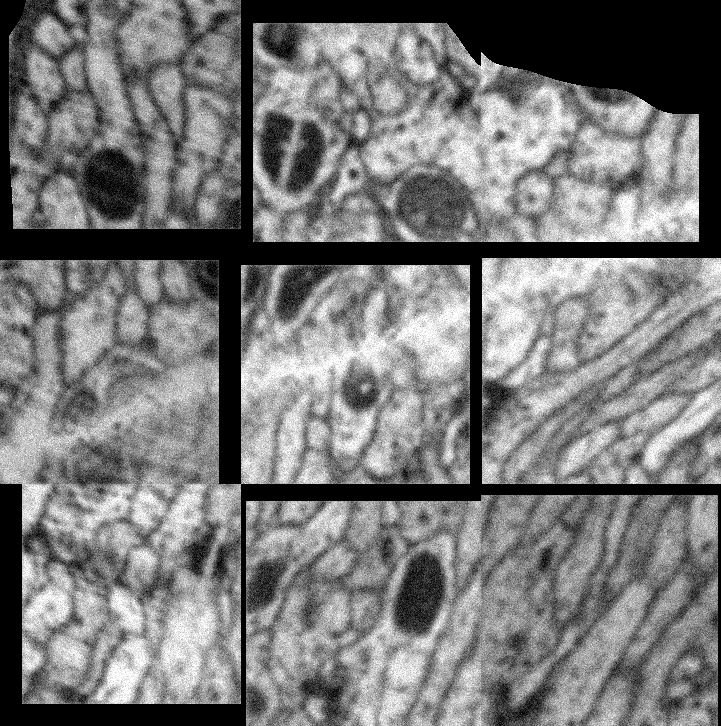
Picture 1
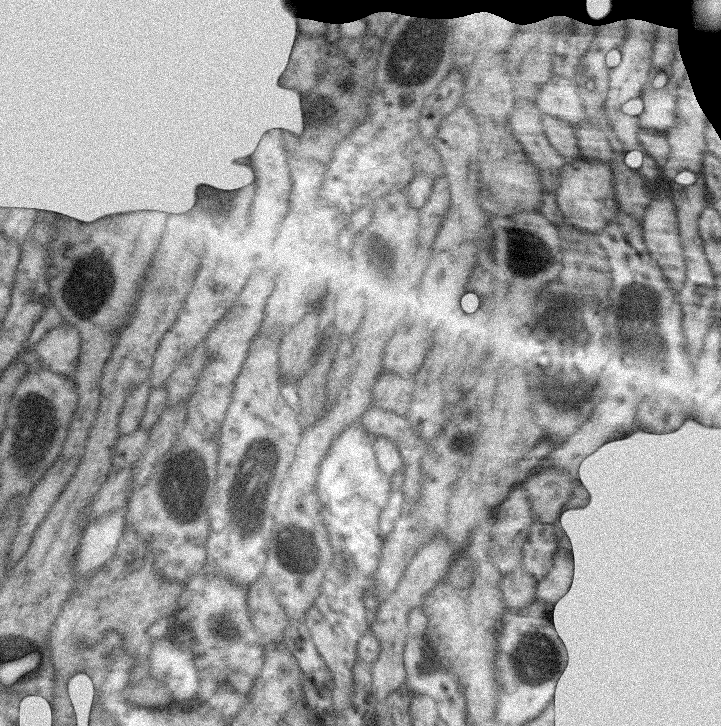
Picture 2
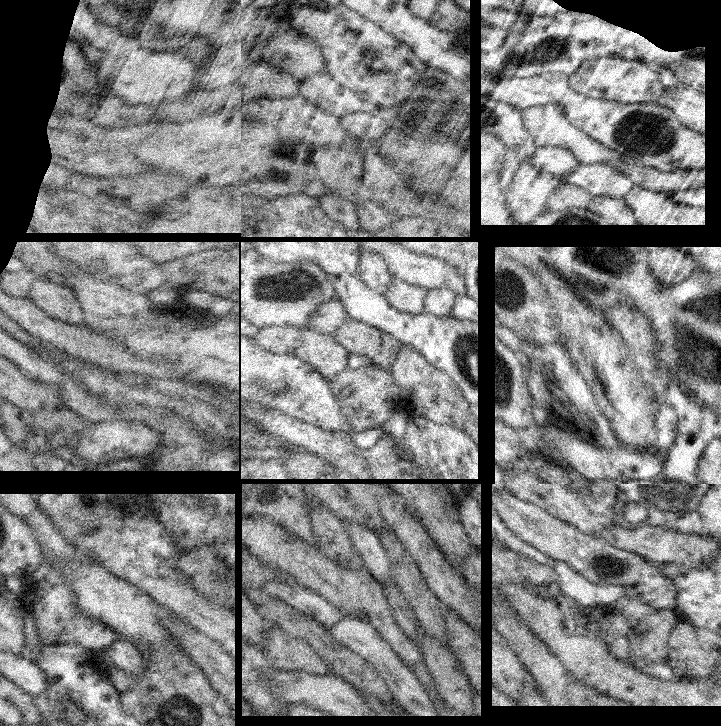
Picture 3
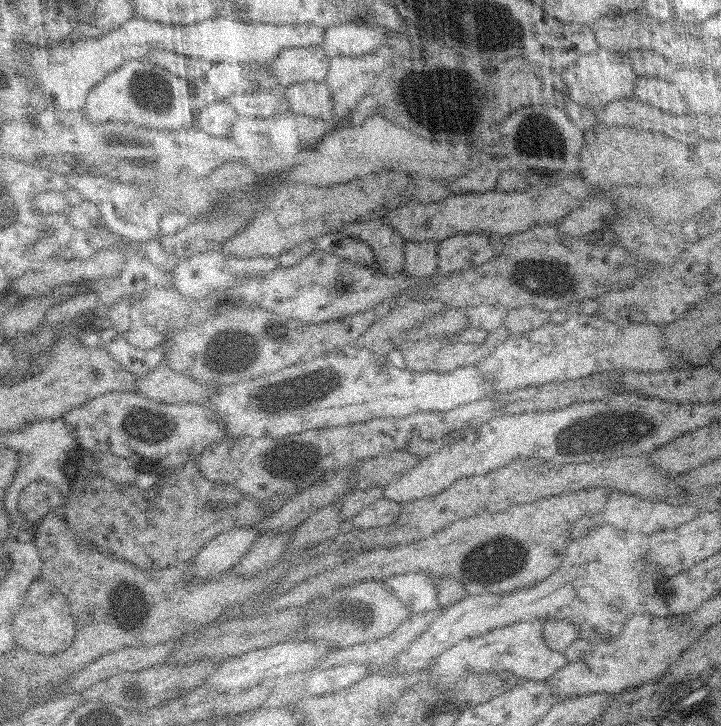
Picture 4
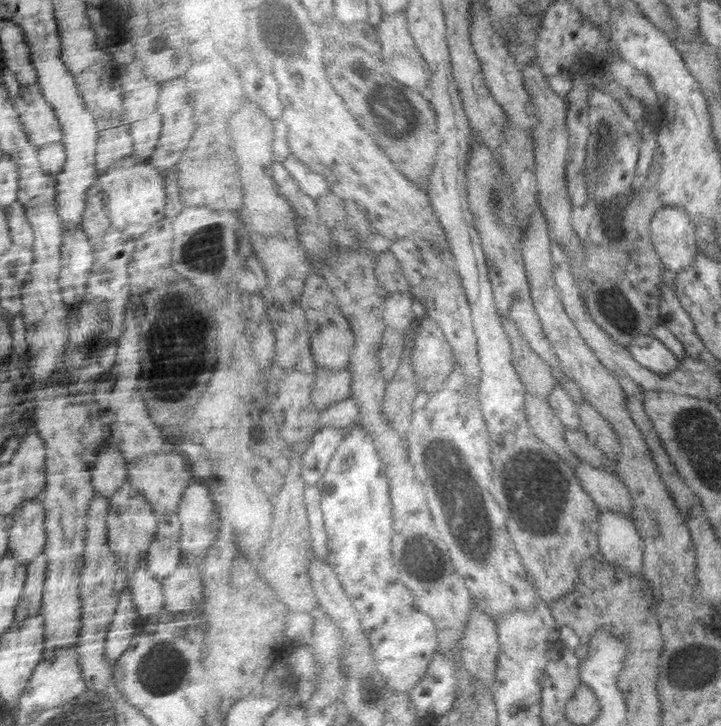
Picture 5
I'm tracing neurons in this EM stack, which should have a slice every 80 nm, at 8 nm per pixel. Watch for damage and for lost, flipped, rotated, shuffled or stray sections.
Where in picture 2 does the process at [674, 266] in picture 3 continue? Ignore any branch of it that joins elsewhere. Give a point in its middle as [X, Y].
[520, 587]

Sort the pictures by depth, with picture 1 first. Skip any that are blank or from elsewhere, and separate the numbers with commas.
1, 3, 4, 2, 5

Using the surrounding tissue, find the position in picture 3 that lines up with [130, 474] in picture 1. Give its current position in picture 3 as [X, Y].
[414, 146]

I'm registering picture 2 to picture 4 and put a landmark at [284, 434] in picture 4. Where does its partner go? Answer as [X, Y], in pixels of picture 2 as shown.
[208, 492]

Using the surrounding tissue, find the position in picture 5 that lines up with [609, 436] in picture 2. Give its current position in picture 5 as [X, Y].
[122, 434]

